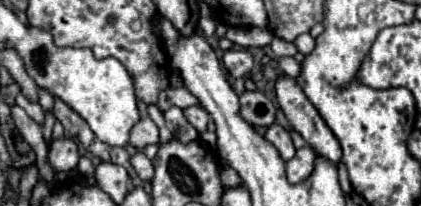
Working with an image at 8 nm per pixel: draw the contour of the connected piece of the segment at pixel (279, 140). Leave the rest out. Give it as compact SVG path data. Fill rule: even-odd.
M280 124L270 126L270 128L266 130L264 138L278 150L278 154L280 154L282 160L288 162L288 160L296 154L296 148L294 148L294 144L292 144L292 140L290 140L290 134L288 134Z

